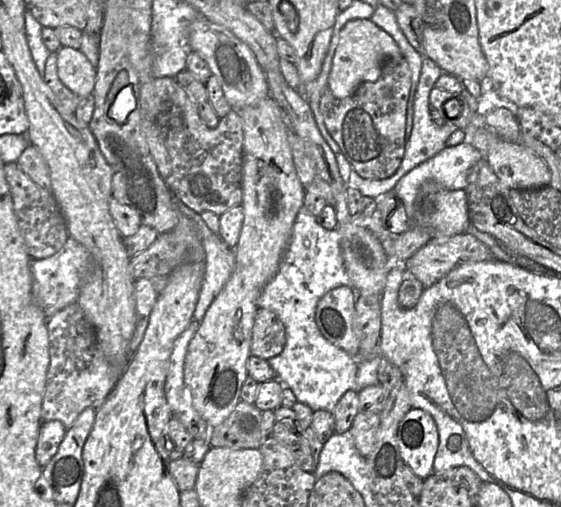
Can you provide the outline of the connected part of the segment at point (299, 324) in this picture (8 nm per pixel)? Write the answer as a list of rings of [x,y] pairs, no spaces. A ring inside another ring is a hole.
[[[302,207],[296,216],[291,239],[280,266],[262,289],[258,298],[258,306],[276,313],[285,326],[286,345],[284,349],[277,356],[267,359],[276,372],[276,379],[291,389],[299,402],[308,405],[313,411],[326,410],[333,413],[340,398],[348,390],[355,389],[358,362],[324,338],[315,320],[320,299],[330,290],[343,285],[351,286],[351,280],[342,255],[339,230],[325,229],[316,221],[315,216]]]

